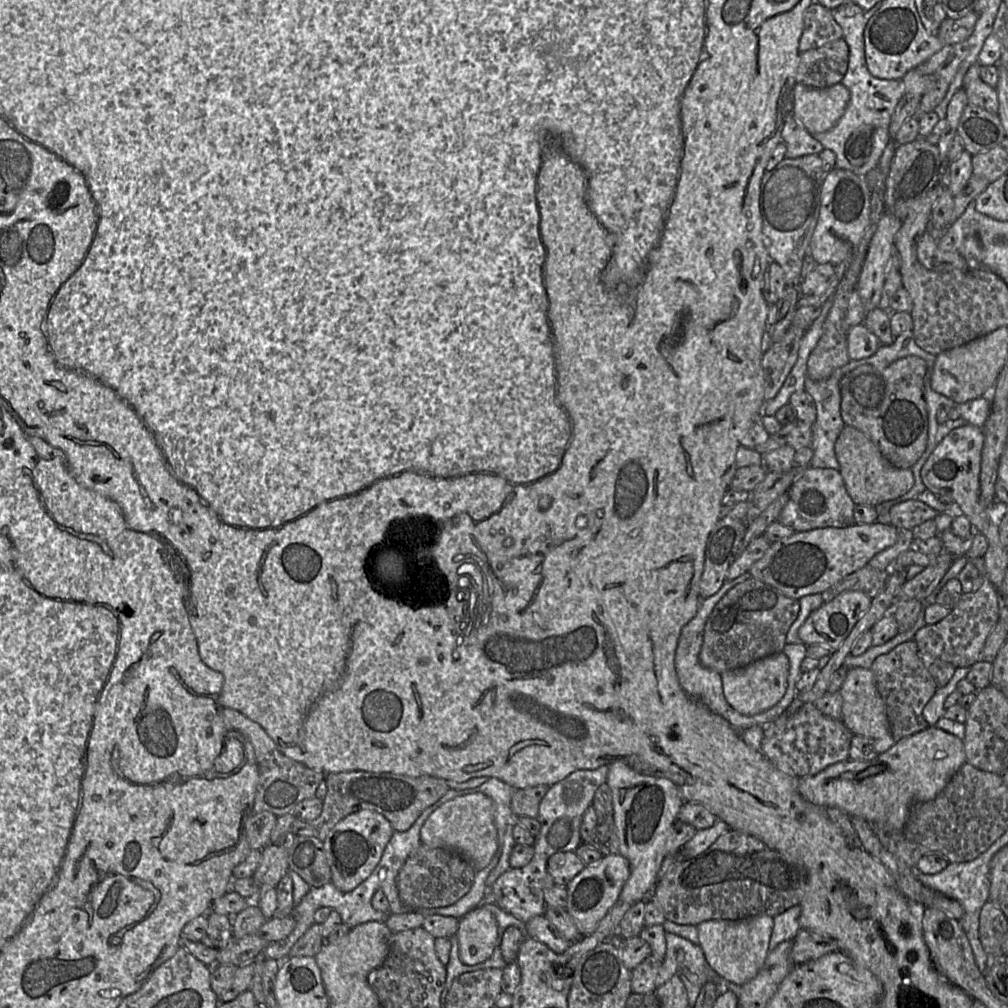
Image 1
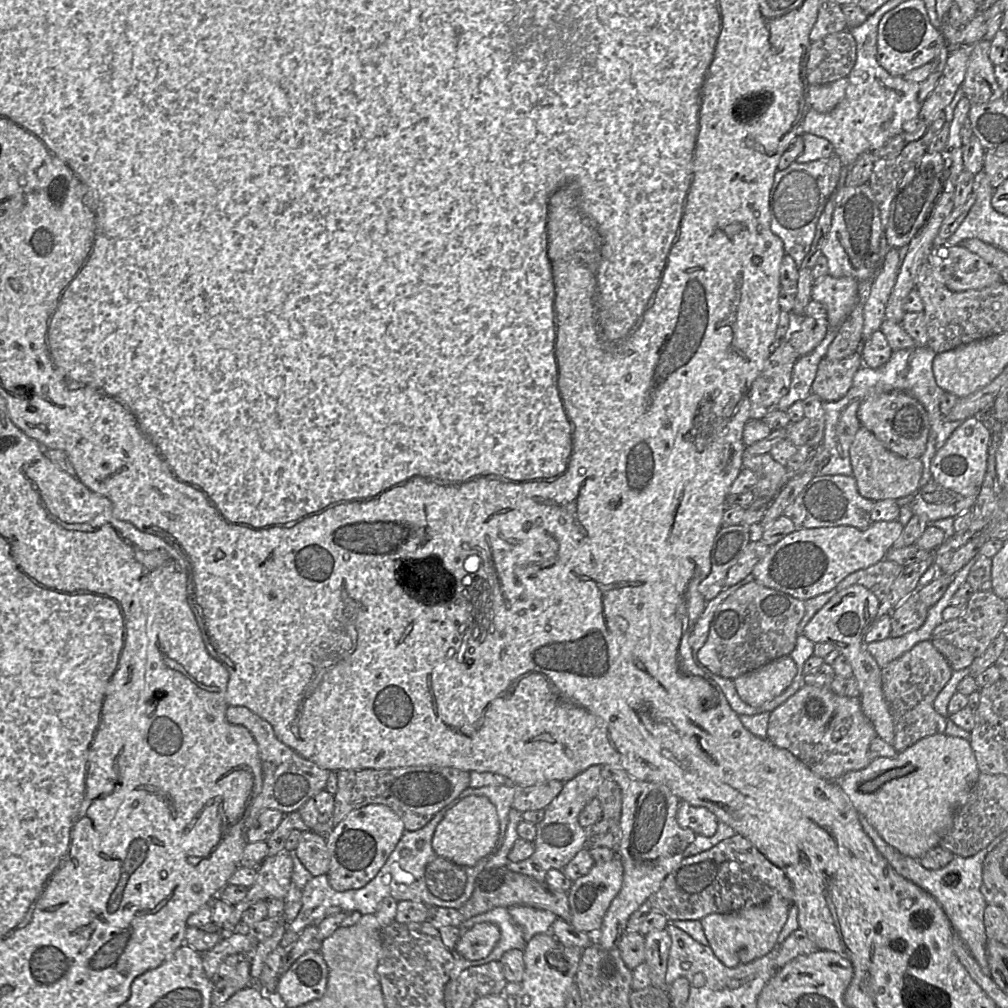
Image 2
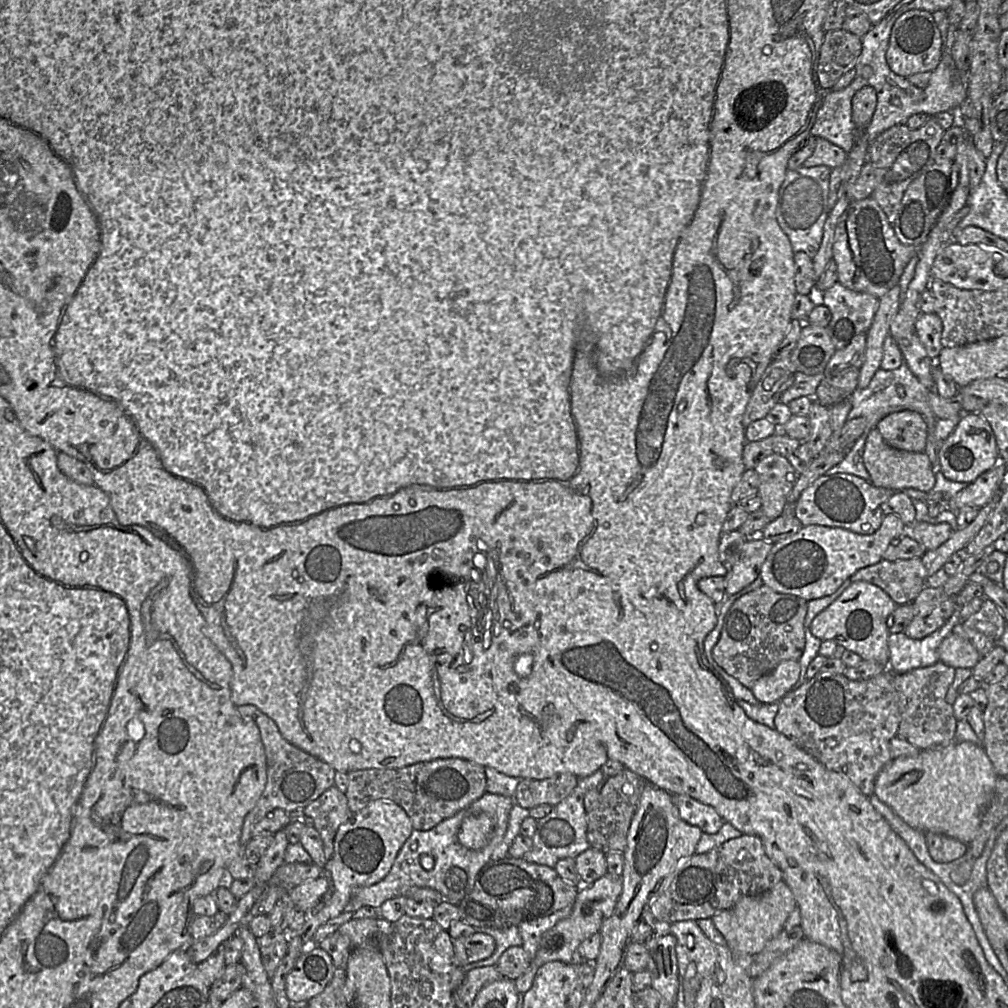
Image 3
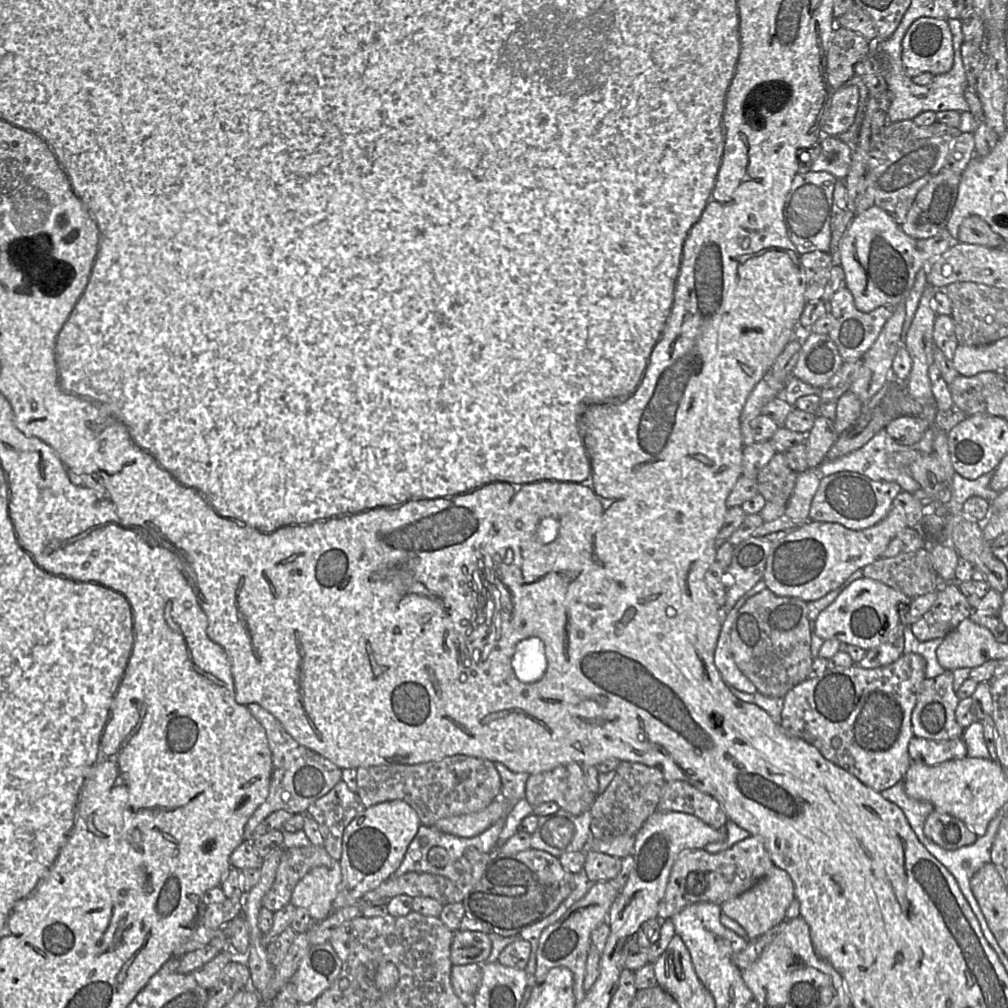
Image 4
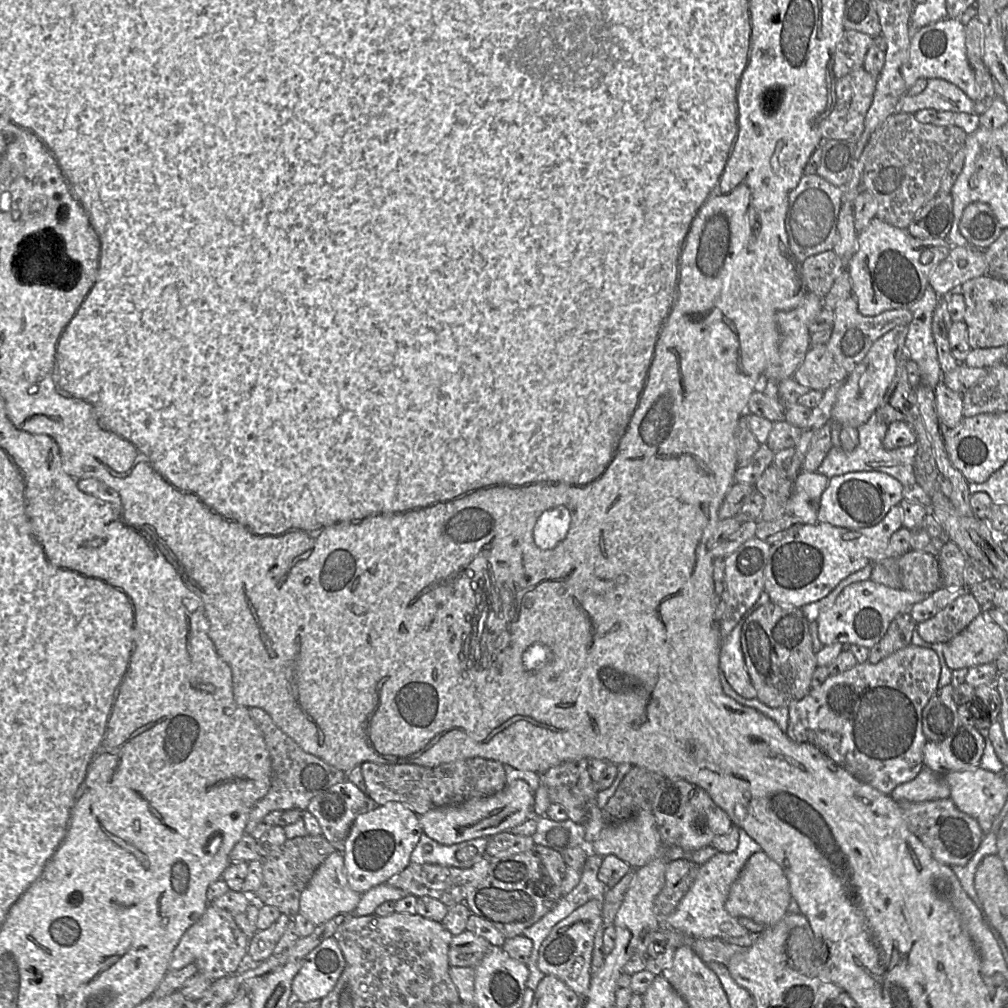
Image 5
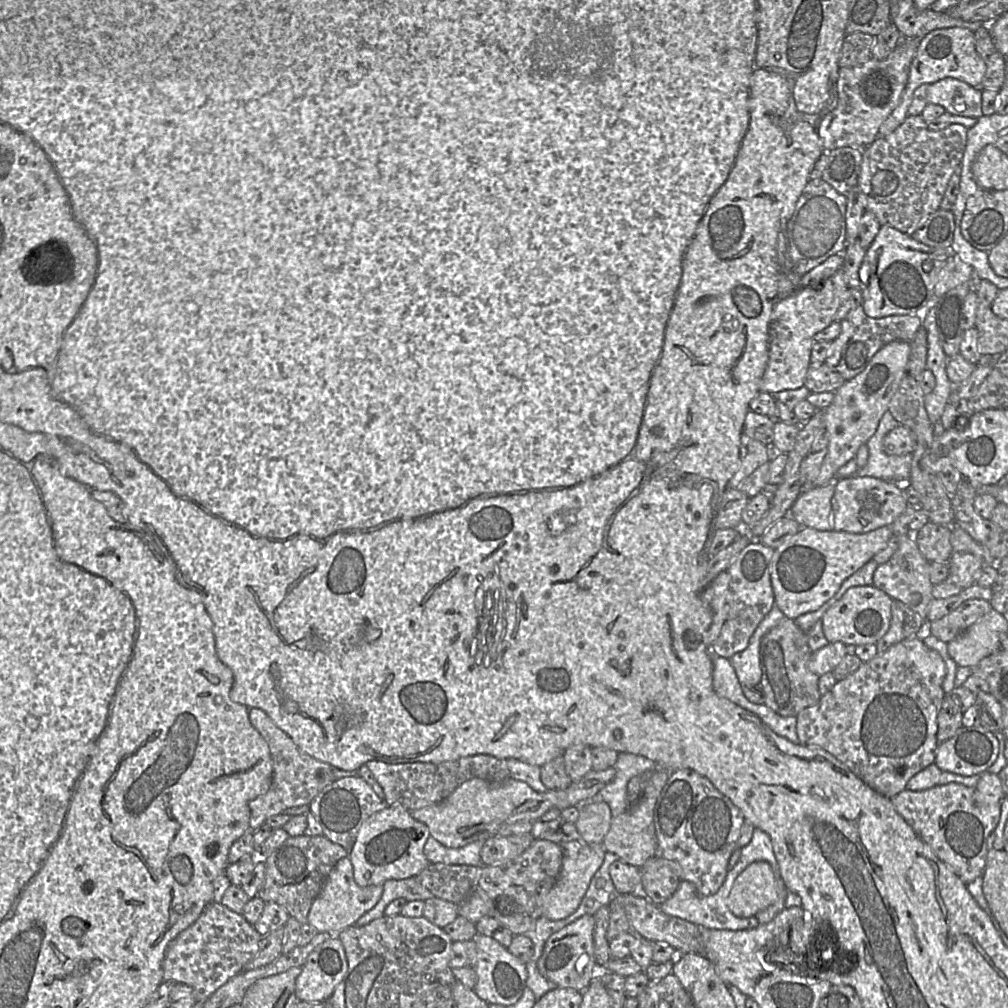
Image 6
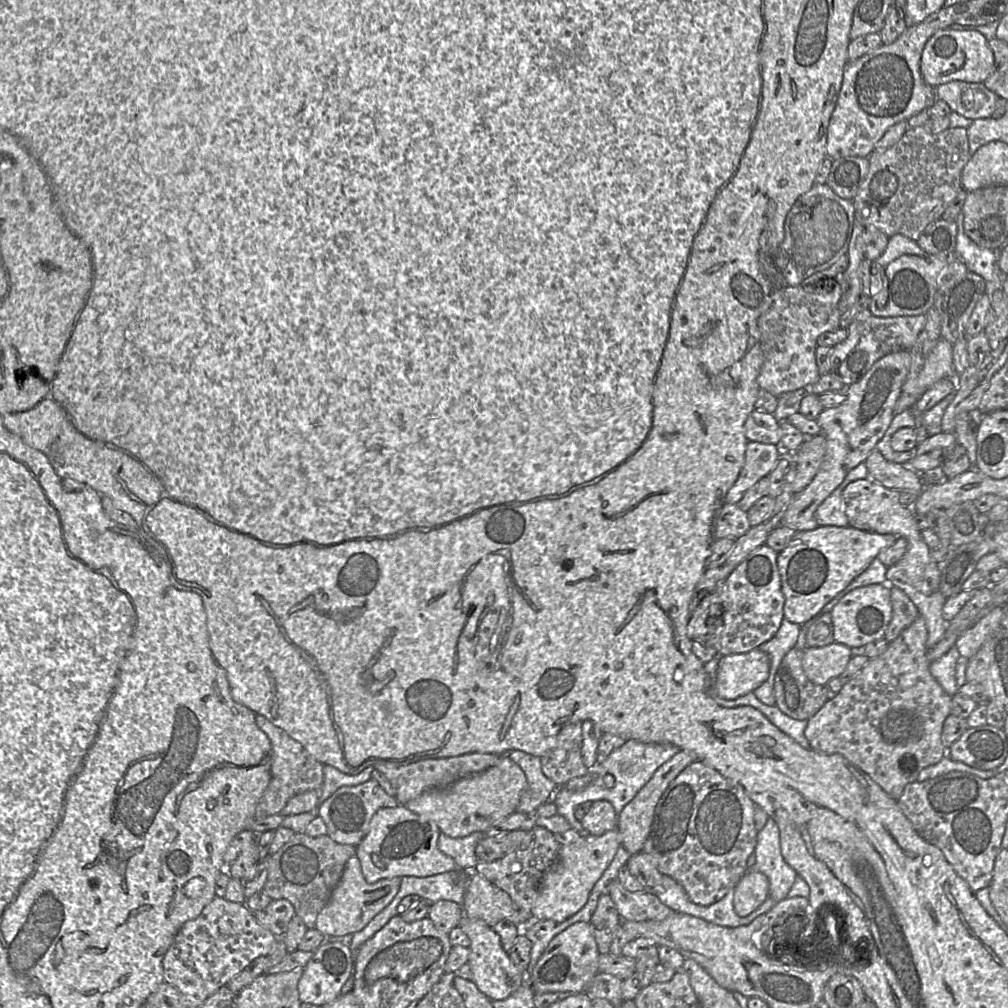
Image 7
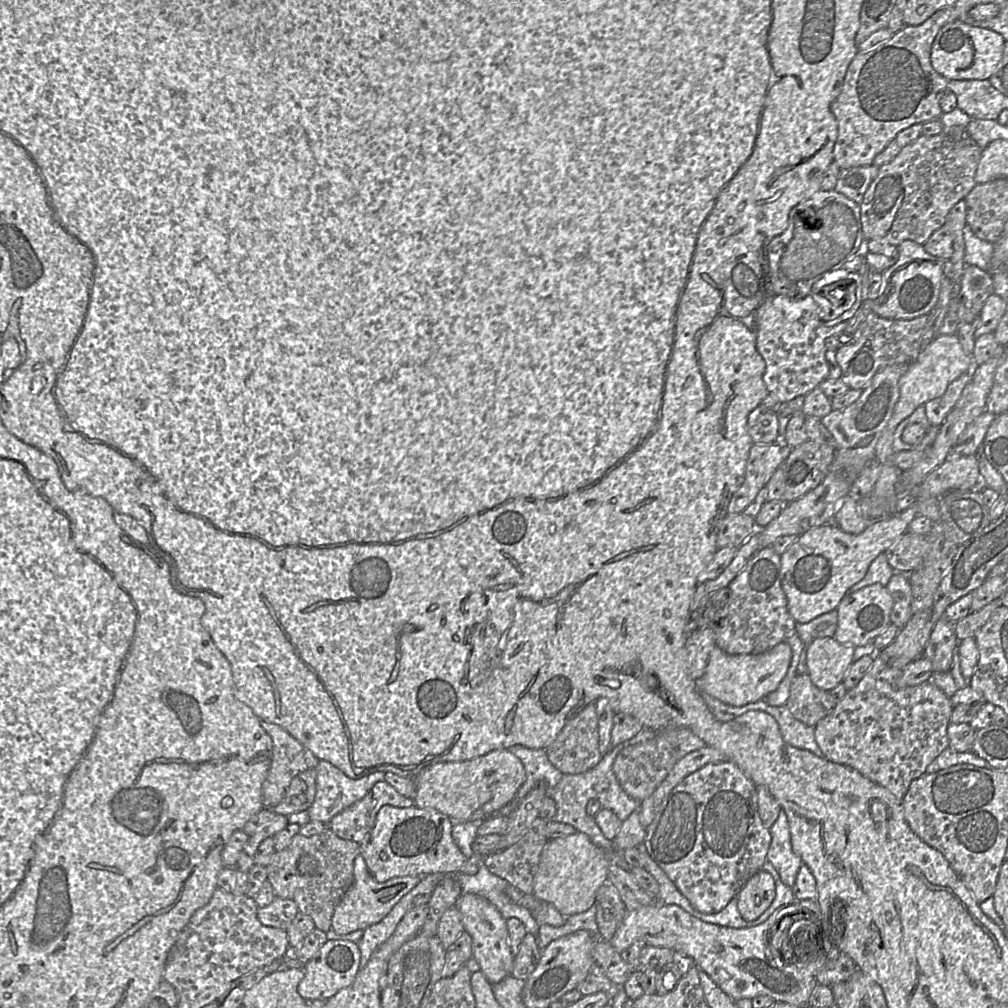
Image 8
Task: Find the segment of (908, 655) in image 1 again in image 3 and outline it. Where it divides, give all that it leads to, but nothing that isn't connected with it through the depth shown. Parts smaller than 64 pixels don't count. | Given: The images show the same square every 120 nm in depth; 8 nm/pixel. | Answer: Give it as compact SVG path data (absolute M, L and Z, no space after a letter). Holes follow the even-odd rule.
M940 660L931 666L894 675L894 687L899 695L901 713L896 737L906 740L920 750L946 746L955 741L957 719L954 716L953 704L945 700L954 676L955 668Z

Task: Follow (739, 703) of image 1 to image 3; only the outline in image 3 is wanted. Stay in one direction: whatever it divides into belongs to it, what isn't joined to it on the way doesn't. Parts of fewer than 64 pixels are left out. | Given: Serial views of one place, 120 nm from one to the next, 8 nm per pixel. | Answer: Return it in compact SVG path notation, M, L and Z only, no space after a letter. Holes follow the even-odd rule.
M798 660L780 662L772 671L760 677L750 690L759 703L779 702L794 689L800 677Z

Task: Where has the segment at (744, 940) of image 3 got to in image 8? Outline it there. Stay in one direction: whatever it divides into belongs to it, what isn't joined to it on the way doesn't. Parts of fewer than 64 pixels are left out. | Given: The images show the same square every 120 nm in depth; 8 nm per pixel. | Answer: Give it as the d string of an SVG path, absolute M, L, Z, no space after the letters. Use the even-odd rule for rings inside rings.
M766 870L754 874L739 891L738 909L746 921L758 919L771 905L776 895L774 877Z

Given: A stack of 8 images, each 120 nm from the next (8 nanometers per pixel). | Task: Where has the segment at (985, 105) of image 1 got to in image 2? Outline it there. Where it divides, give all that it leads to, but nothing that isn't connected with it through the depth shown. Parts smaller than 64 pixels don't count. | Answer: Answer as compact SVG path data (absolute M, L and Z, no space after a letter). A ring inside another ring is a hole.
M981 39L971 48L965 80L961 86L971 105L986 104L1004 97L989 58L991 41Z

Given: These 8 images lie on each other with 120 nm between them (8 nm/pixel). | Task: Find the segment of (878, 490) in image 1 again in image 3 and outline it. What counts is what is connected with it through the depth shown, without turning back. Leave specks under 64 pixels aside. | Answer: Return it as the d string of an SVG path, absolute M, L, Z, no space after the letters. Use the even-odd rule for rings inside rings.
M871 429L868 433L864 445L863 462L870 475L869 481L876 487L894 491L915 488L928 493L936 482L936 470L924 451L909 452L894 448L887 444L877 429Z

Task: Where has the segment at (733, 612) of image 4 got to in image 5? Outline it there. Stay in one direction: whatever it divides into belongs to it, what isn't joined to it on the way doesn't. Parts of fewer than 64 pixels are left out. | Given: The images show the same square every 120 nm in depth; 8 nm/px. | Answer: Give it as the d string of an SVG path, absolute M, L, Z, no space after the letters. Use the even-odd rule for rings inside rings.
M744 617L731 633L722 640L719 668L737 694L744 698L753 699L757 697L757 693L747 672L741 649L740 634L743 623Z

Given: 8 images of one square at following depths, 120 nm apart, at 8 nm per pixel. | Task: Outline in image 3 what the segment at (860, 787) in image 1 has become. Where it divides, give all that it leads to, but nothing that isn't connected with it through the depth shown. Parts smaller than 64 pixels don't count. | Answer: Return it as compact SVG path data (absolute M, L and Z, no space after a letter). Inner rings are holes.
M952 741L946 746L921 750L915 757L894 758L879 773L874 795L888 805L906 824L917 830L944 834L969 844L976 836L984 809L993 794L998 778L982 745Z

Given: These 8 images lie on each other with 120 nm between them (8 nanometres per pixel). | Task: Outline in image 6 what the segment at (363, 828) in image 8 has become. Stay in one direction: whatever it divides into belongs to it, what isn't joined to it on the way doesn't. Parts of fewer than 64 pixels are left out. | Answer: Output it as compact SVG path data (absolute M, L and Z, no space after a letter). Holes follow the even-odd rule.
M347 776L335 780L325 787L312 800L309 807L311 813L321 824L323 835L350 851L363 822L372 814L389 807L389 805L374 792L363 778Z

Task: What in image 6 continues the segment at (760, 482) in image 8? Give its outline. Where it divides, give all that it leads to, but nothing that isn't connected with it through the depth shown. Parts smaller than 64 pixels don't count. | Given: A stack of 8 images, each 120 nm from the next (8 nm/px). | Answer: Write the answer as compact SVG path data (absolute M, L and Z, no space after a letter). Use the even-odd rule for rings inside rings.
M745 433L741 435L740 468L729 481L727 488L737 488L740 482L752 474L758 467L771 461L771 448Z

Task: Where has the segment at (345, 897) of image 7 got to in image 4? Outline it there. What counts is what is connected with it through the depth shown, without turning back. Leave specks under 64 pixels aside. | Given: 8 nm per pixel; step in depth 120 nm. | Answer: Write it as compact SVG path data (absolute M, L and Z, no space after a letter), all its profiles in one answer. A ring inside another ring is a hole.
M339 861L330 866L319 866L308 872L296 885L291 903L297 908L306 909L314 922L321 922L333 912L333 901L341 883L342 874Z

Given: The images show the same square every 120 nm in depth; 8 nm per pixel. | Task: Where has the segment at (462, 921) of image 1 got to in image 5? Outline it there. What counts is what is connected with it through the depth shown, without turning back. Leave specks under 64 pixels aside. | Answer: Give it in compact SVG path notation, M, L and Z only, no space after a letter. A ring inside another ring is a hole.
M465 930L452 937L448 952L449 964L454 967L476 967L490 947L486 939Z

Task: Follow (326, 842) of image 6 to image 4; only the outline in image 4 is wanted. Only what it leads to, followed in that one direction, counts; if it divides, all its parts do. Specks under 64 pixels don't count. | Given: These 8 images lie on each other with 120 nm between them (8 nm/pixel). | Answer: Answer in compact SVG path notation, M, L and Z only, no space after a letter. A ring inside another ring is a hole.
M309 845L284 849L275 880L263 898L262 906L275 913L291 903L298 882L312 869L335 862L323 846Z

